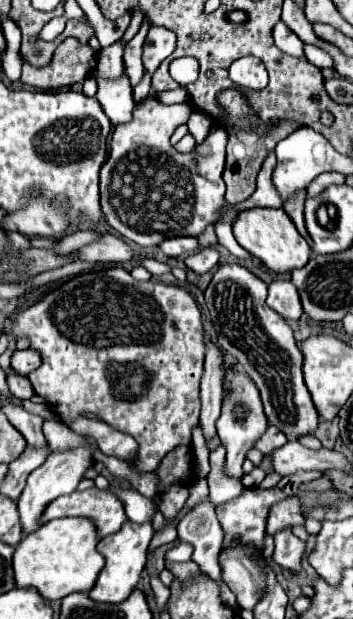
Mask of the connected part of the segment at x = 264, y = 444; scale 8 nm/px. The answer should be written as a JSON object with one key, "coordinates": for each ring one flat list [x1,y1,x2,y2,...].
{"coordinates":[[268,427,266,433,254,443,254,447,258,451,262,451,264,455,268,455,268,451,274,451,276,447,282,447,286,443,286,435,282,435,282,431,278,431,276,427]]}

